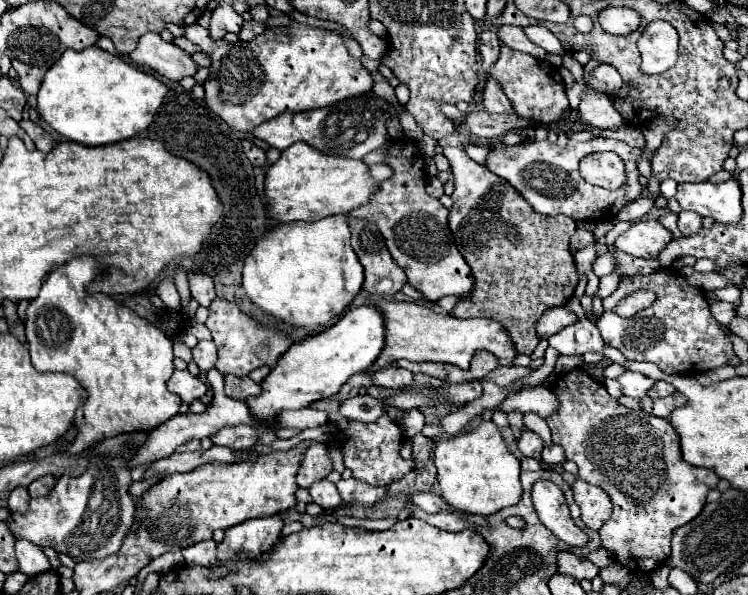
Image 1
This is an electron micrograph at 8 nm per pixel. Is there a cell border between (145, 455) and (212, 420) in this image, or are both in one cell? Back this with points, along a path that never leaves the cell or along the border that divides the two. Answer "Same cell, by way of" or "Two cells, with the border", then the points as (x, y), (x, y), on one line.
Same cell, by way of (180, 435)

